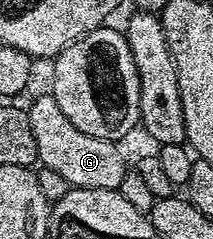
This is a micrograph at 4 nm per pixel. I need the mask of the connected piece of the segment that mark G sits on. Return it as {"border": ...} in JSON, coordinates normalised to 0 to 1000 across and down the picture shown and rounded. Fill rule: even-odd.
{"border":[[[244,397],[192,402],[155,439],[131,439],[146,548],[164,556],[174,665],[192,703],[258,711],[258,728],[315,745],[329,787],[404,787],[408,795],[563,791],[596,715],[587,653],[526,586],[427,577],[427,561],[390,561],[277,460]]]}

